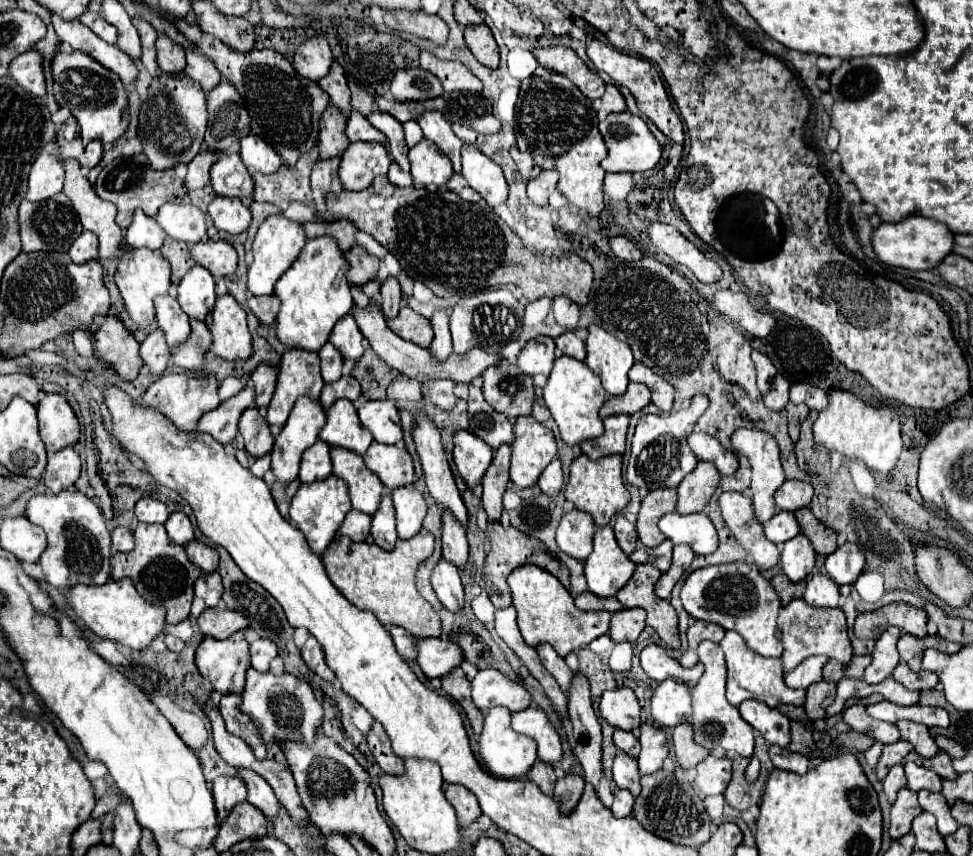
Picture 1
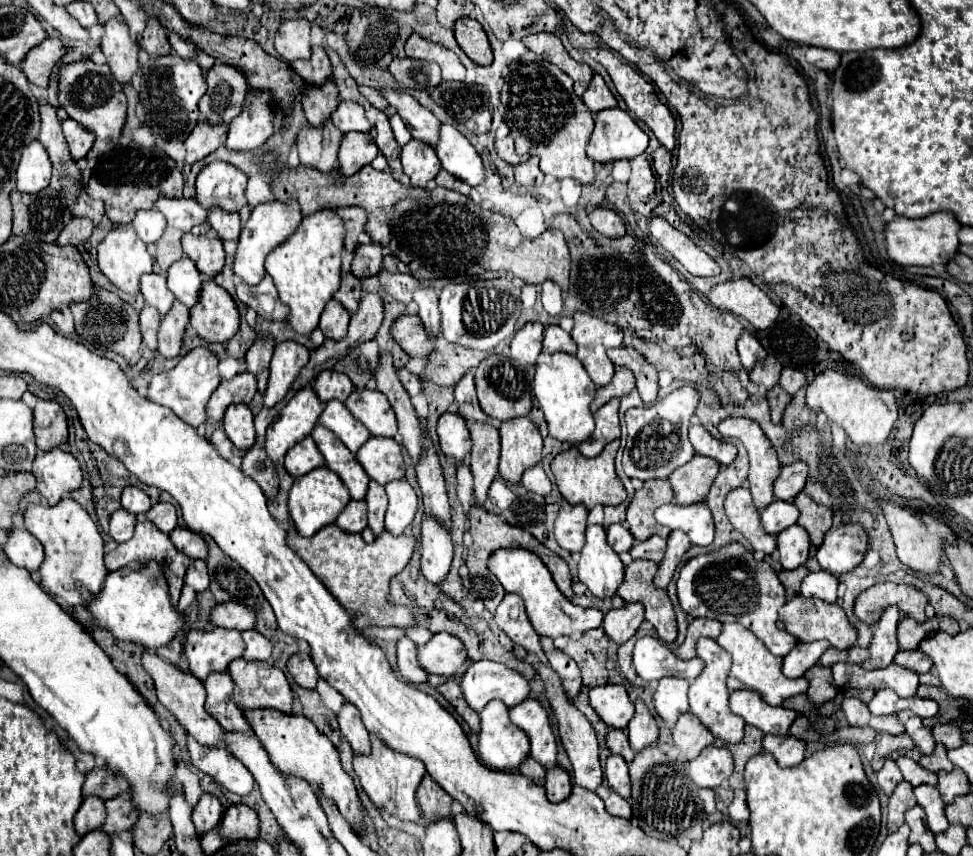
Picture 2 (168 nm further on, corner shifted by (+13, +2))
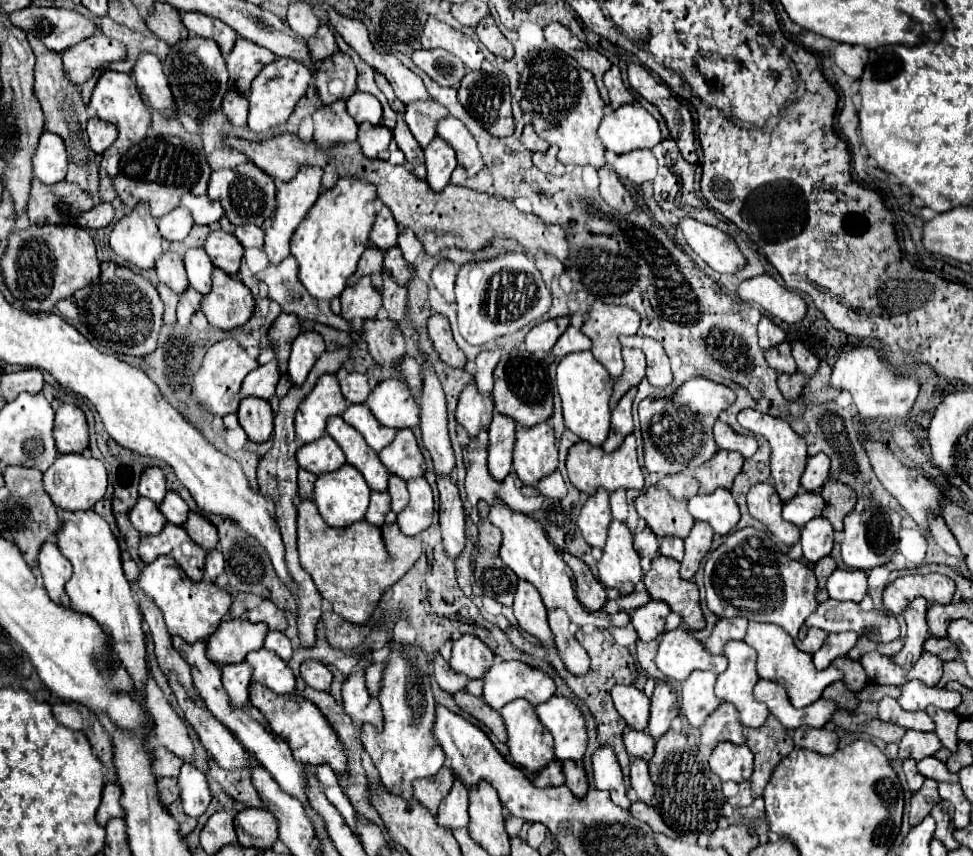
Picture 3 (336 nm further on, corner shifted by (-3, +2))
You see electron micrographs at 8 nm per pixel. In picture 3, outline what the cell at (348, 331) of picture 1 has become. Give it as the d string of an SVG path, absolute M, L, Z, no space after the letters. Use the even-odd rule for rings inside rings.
M362 277L362 281L354 287L346 287L344 293L340 295L340 303L342 303L342 313L340 315L346 321L374 319L378 315L378 311L382 309L380 293L374 291L368 277Z

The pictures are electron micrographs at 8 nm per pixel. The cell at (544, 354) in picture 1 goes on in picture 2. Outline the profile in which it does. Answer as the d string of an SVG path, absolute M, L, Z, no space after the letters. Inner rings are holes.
M526 323L512 337L512 343L510 343L512 359L516 359L524 365L534 365L540 355L540 349L542 349L542 339L544 339L544 325L542 323Z

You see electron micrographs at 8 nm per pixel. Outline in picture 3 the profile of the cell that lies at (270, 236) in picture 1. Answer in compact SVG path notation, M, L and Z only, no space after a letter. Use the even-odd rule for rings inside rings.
M302 167L300 173L292 181L284 183L278 189L276 209L274 209L272 217L268 217L268 221L264 221L264 225L262 225L262 229L264 229L264 251L266 251L268 261L272 265L280 263L282 259L286 259L290 255L290 249L288 249L290 237L298 229L298 225L304 221L304 217L308 215L308 211L314 207L320 191L322 191L320 179L322 179L322 169L320 167L310 167L310 169Z

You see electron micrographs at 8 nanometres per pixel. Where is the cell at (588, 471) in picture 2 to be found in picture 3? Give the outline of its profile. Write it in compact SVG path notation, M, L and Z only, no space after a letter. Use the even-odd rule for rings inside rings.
M628 435L622 443L620 449L614 453L604 453L602 447L588 445L588 441L578 441L576 445L570 447L568 451L568 461L566 461L566 471L570 483L580 489L586 495L594 495L600 487L604 487L608 493L614 493L618 489L636 489L640 491L644 487L644 477L638 465L638 455L636 455L636 437Z

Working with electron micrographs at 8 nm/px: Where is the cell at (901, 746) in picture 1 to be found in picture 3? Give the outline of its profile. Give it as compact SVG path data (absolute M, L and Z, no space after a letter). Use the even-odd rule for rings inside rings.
M906 731L906 735L902 737L902 741L898 743L900 751L898 751L898 759L904 761L908 757L914 757L916 761L934 755L942 743L936 737L936 733L920 733L920 731Z

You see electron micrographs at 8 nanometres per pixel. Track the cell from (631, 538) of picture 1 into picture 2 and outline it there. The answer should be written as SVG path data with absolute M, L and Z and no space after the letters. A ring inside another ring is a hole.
M614 523L606 531L608 531L608 543L616 553L624 553L632 549L634 535L622 523Z

